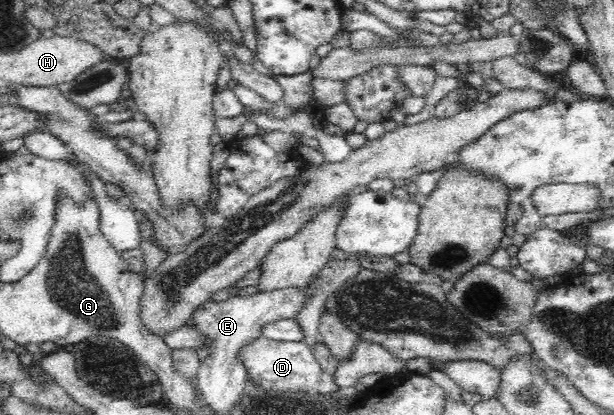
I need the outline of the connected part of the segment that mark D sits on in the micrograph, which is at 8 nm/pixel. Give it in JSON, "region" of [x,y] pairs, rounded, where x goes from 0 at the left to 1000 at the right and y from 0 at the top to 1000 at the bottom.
{"region":[[[427,812],[407,827],[391,846],[391,863],[401,877],[404,913],[420,928],[420,935],[433,949],[484,945],[489,937],[502,947],[521,947],[537,952],[550,947],[554,933],[544,906],[534,904],[515,870],[510,848],[492,827],[466,827],[464,822],[436,819]]]}

